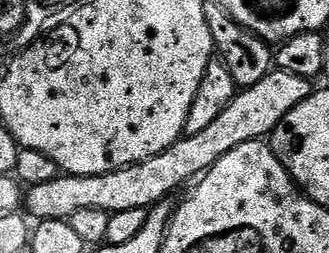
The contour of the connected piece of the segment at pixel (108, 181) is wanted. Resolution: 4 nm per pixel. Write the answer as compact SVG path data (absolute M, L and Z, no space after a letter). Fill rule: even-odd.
M270 72L262 83L239 90L230 107L226 107L226 111L222 111L222 115L218 115L218 119L214 119L214 123L199 135L183 136L166 151L106 175L58 175L50 179L50 183L33 185L23 194L23 208L27 216L37 222L66 221L78 211L106 211L111 215L118 211L149 210L159 201L169 200L172 192L182 188L187 181L192 183L203 177L218 159L222 159L222 155L234 151L234 147L267 138L278 123L282 123L282 119L286 119L286 115L290 115L290 111L294 111L294 107L312 92L312 81L289 73Z

